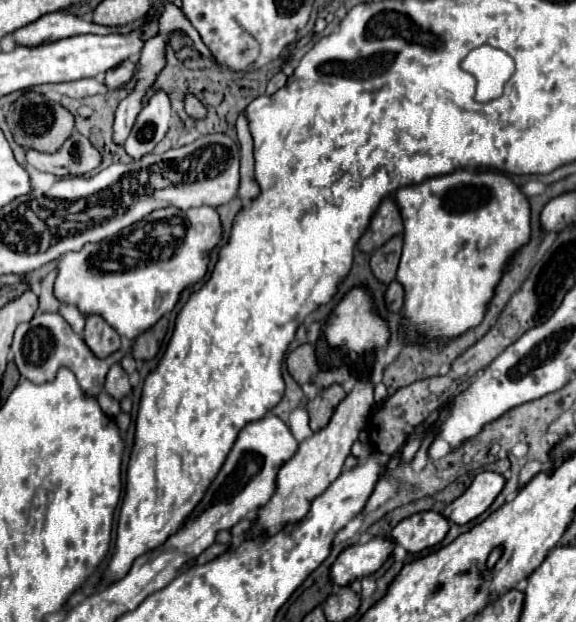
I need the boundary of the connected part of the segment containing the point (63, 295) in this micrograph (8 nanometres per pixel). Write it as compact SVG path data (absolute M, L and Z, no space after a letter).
M166 207L166 209L158 209L154 213L150 213L148 217L144 217L142 221L122 229L116 237L108 239L108 241L98 241L98 243L86 243L80 251L76 253L66 253L62 255L58 261L56 261L56 269L58 269L58 275L56 275L56 281L54 281L54 297L60 301L60 303L66 303L66 305L76 305L80 309L80 313L84 313L86 317L88 315L100 315L108 325L112 325L116 329L116 333L120 337L128 337L128 339L136 339L140 333L144 333L146 329L150 329L164 313L170 313L174 309L174 305L178 303L178 295L182 293L184 287L188 285L194 285L198 283L204 275L206 275L206 267L208 267L208 251L212 247L216 247L220 239L220 217L218 213L212 209L212 207L194 207L194 209L188 209L188 211L182 211L182 209L176 209L176 207Z

